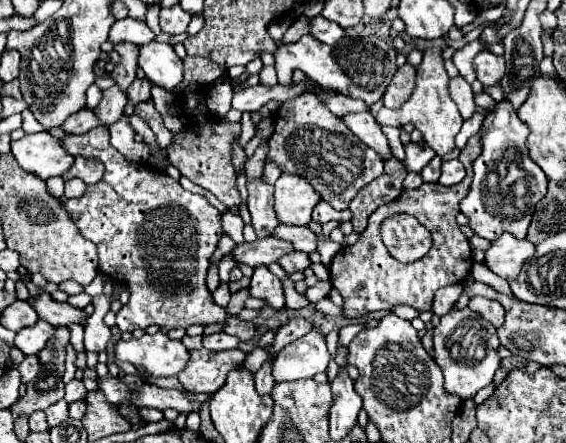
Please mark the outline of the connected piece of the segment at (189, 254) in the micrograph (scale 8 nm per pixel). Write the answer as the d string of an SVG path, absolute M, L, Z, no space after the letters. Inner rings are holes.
M96 126L90 132L82 136L64 136L62 138L64 148L76 156L84 158L96 158L104 164L106 172L100 182L88 184L82 198L66 200L64 208L76 222L82 236L92 240L98 248L98 266L100 272L114 280L130 292L130 300L126 306L120 308L116 314L116 326L122 332L132 332L136 328L148 328L148 326L160 326L160 328L188 328L194 324L210 326L210 324L222 324L222 332L238 336L242 342L248 342L256 336L254 322L242 322L238 316L232 316L226 312L226 308L218 306L212 300L212 294L206 286L206 272L210 266L210 258L218 246L218 240L222 236L222 214L208 204L204 196L192 194L184 190L174 178L168 174L158 174L144 164L128 162L112 144L110 144L110 132L104 126Z

